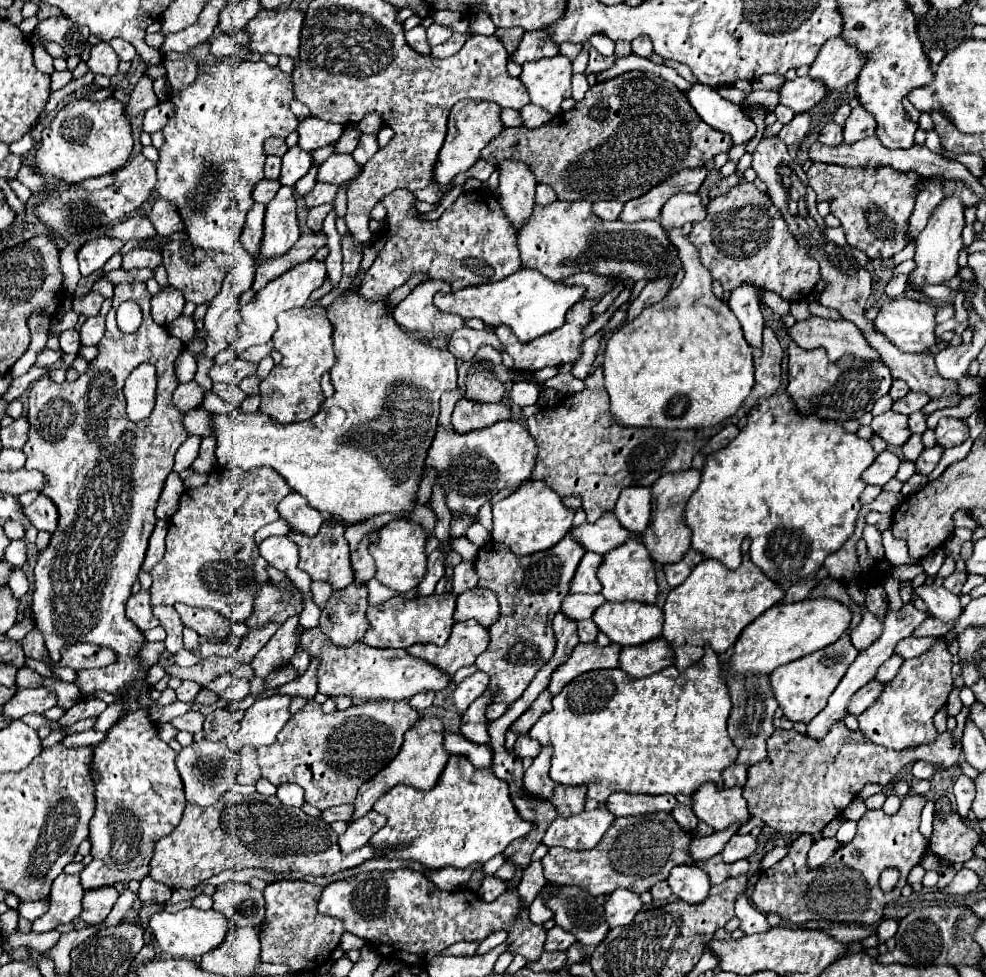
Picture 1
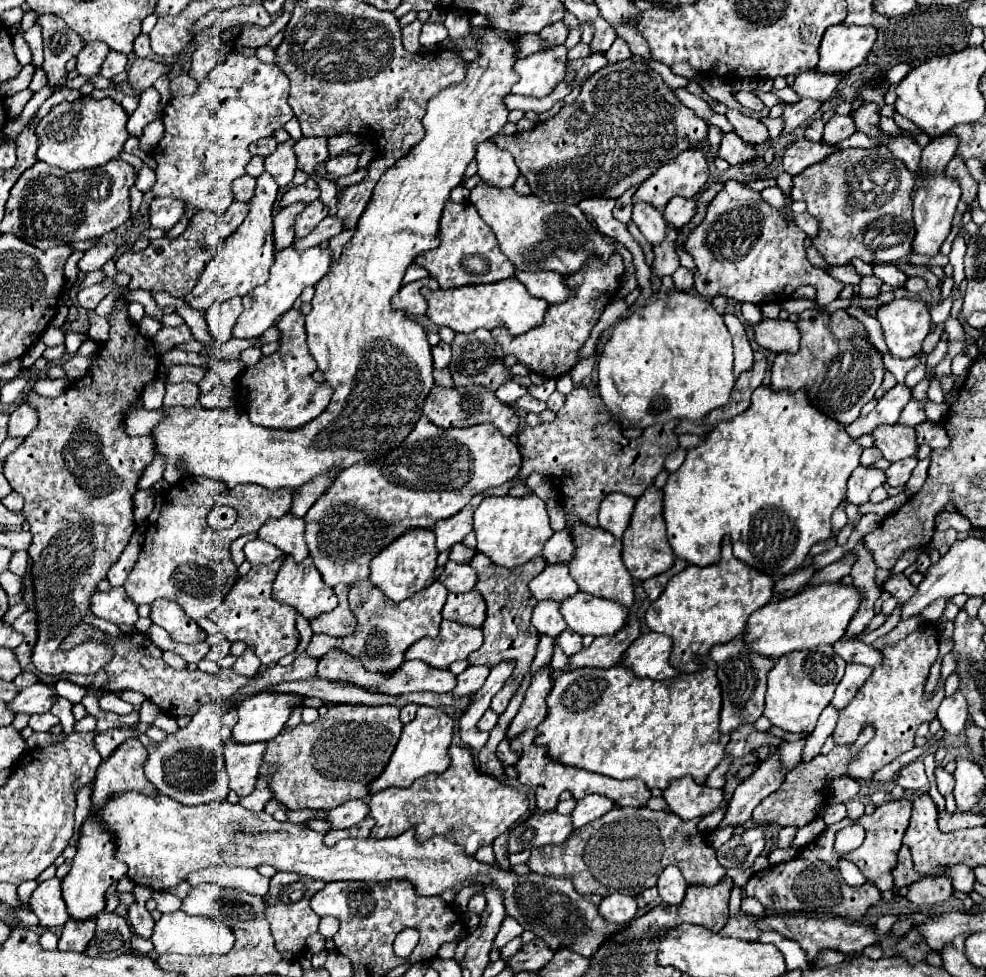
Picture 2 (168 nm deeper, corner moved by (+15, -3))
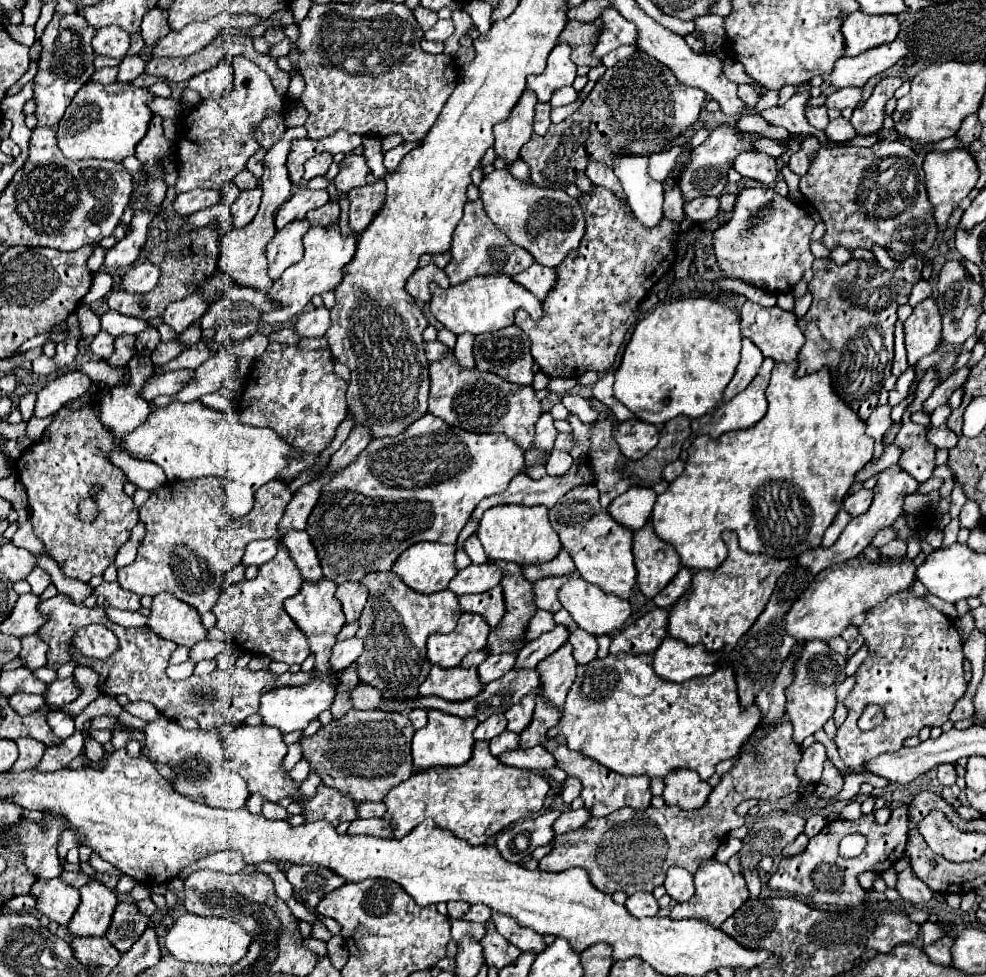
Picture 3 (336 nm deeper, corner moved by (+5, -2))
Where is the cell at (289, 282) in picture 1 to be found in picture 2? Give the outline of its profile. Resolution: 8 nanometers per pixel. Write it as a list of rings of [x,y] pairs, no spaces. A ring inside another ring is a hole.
[[[292,247],[282,249],[276,255],[274,265],[270,267],[268,281],[242,297],[244,311],[240,313],[236,325],[232,327],[232,337],[236,337],[236,339],[254,339],[254,337],[260,337],[268,327],[272,327],[276,323],[276,319],[284,311],[288,311],[292,307],[292,303],[300,297],[300,293],[302,293],[304,287],[316,285],[328,273],[330,263],[332,263],[330,261],[330,249],[322,251],[320,247],[310,247],[304,253],[298,253]]]

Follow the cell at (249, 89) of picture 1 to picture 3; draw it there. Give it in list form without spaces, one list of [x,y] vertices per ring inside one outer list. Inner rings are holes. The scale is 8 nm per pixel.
[[[234,56],[234,88],[222,100],[202,100],[192,114],[184,120],[184,134],[176,142],[178,154],[178,192],[188,192],[194,188],[214,188],[222,190],[222,186],[238,172],[246,168],[248,158],[258,150],[258,142],[254,142],[254,130],[264,120],[264,112],[268,108],[282,110],[288,102],[288,96],[280,96],[268,74],[254,62],[244,56]]]

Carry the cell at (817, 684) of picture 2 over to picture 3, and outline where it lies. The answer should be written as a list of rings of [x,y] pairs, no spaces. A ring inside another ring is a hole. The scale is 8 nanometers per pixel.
[[[810,640],[804,646],[802,658],[798,660],[794,672],[794,682],[790,684],[790,690],[786,690],[786,712],[794,724],[794,742],[798,746],[806,736],[812,736],[814,732],[822,730],[824,722],[832,718],[832,712],[836,708],[836,686],[846,678],[844,668],[846,658],[834,654],[822,640]]]

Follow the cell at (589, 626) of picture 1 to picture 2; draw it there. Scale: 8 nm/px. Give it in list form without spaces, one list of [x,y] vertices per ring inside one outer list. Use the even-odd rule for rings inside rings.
[[[566,629],[558,635],[558,645],[566,655],[574,655],[582,649],[582,637],[576,635],[572,629]]]

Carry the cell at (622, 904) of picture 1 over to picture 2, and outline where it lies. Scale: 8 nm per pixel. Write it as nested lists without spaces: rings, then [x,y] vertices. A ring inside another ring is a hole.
[[[620,893],[608,895],[602,899],[602,903],[598,905],[600,917],[610,921],[610,923],[628,923],[634,919],[636,915],[636,901],[634,897],[624,897]]]

